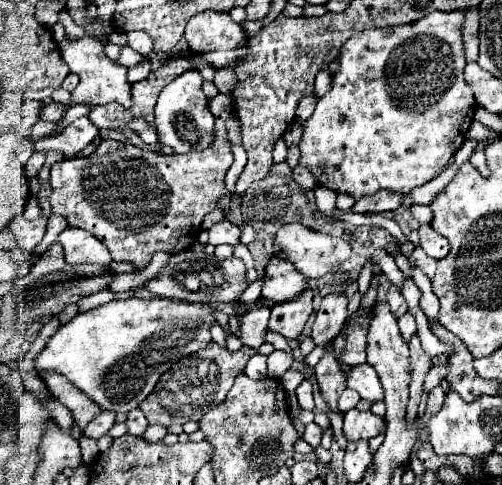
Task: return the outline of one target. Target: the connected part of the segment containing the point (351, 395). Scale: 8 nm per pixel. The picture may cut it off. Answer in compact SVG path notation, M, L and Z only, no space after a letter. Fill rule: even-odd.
M345 388L343 390L343 394L339 396L339 400L337 400L337 406L339 406L339 412L347 412L347 410L351 410L351 408L355 408L355 404L359 402L359 394L355 392L355 390L349 390L349 388Z

